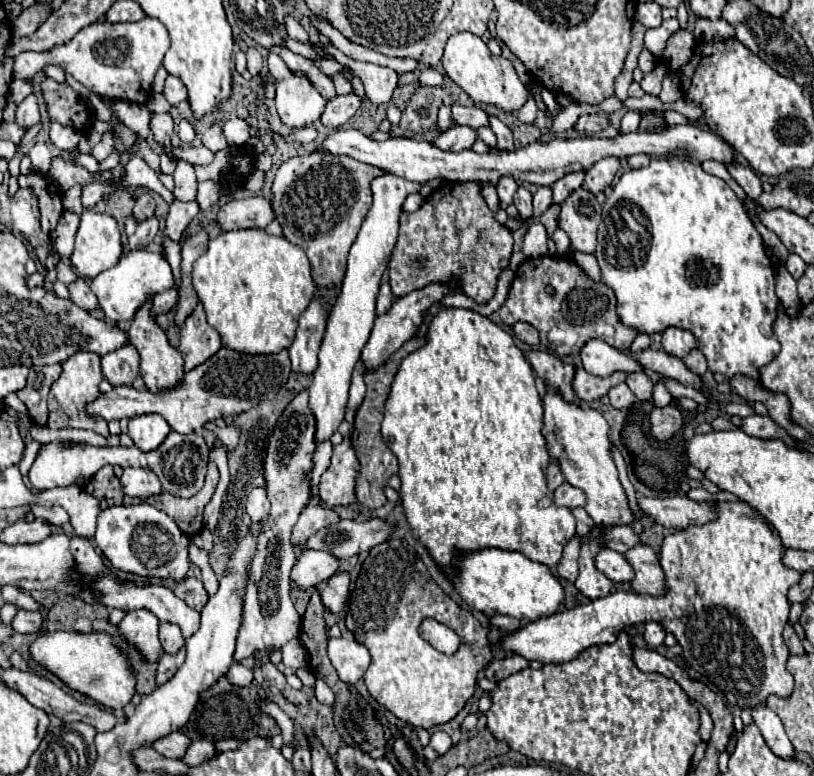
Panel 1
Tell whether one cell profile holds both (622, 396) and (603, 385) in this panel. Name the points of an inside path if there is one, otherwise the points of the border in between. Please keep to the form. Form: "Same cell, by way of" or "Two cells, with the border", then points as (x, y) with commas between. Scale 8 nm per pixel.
Two cells, with the border (607, 395), (609, 393), (609, 390), (611, 390), (613, 386), (617, 386), (618, 383), (623, 383), (625, 381)

